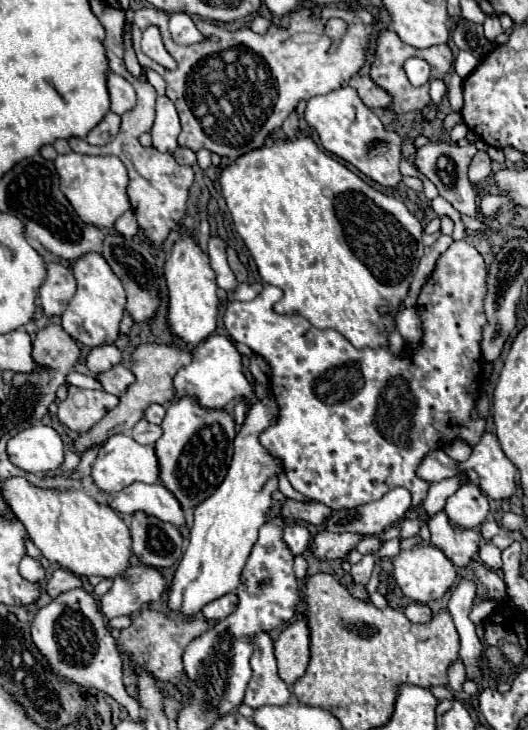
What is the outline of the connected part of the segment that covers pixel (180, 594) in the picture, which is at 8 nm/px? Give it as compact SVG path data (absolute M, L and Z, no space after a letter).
M271 394L249 408L245 424L235 438L235 454L223 484L215 490L213 496L209 496L203 504L195 508L195 522L189 534L189 546L167 590L169 610L191 618L199 614L205 604L237 590L243 564L251 554L259 528L267 520L271 494L273 490L277 490L277 472L281 472L281 462L259 444L259 434L267 426L275 424L277 414L279 408Z

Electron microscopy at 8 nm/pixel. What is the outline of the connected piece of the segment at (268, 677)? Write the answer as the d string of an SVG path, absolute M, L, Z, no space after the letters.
M267 632L255 636L255 652L251 654L251 680L245 690L243 702L251 708L259 706L283 706L291 700L289 686L277 674L277 662L273 656L273 640Z

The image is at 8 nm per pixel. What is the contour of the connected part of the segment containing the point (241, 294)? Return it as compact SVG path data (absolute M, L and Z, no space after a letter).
M243 282L243 284L237 286L235 292L227 294L227 298L229 298L229 300L253 300L261 290L263 290L263 286L261 286L259 282L251 282L251 284Z

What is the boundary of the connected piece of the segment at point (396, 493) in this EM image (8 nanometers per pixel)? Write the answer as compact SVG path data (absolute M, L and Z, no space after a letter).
M393 488L383 498L351 510L333 512L325 522L329 532L359 532L363 536L381 534L387 526L401 522L411 510L411 492Z

